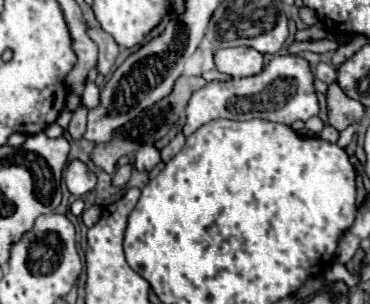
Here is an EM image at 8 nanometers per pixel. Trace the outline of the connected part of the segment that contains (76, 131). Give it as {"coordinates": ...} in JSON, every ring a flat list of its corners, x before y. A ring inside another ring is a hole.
{"coordinates":[[78,107,74,111,74,117,72,117,70,125,68,125,68,133,70,133,72,139,80,139,84,135,84,129,86,129,86,113,88,111,84,107]]}

